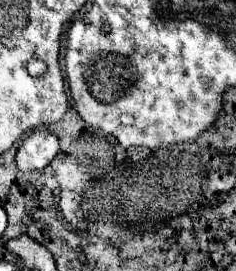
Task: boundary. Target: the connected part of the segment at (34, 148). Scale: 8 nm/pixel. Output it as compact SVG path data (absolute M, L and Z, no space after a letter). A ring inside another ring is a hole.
M34 131L22 141L16 153L16 165L20 171L44 169L58 153L58 137L48 131Z

